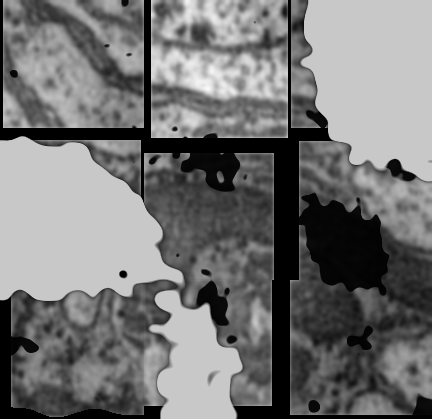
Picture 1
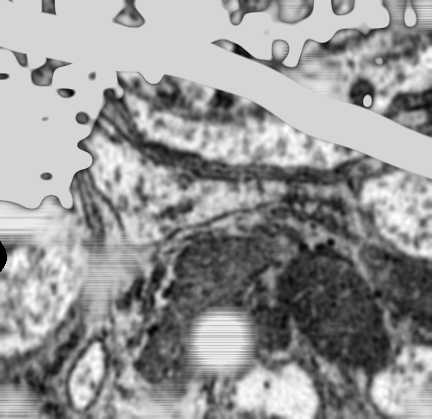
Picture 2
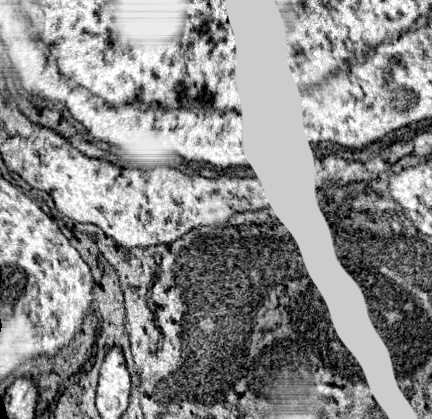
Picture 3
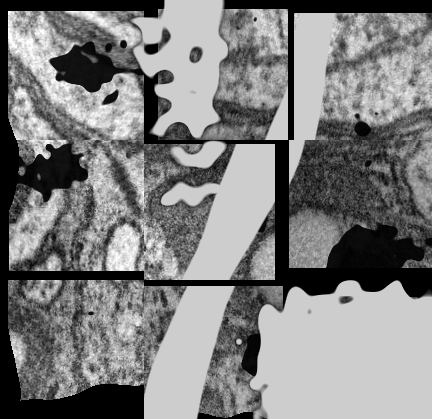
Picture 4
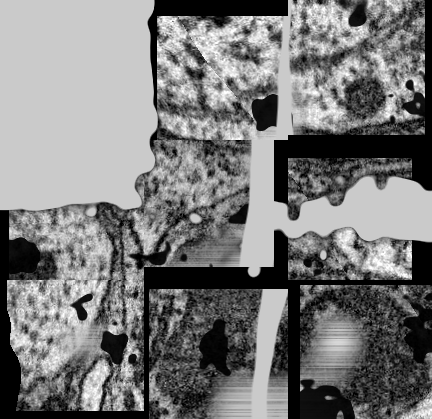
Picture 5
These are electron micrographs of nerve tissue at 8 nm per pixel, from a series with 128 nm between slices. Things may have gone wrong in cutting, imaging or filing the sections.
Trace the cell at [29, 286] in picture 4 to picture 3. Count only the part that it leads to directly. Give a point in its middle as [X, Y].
[19, 404]

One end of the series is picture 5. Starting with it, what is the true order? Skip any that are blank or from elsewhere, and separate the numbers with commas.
5, 2, 3, 1, 4

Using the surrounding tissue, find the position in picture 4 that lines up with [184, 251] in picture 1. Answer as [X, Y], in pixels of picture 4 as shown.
[260, 253]

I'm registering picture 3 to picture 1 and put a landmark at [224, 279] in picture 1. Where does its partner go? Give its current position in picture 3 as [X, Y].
[285, 315]

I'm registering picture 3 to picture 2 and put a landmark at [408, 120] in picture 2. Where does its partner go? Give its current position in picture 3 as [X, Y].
[411, 152]

